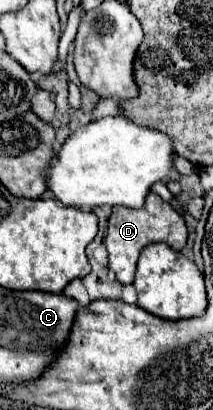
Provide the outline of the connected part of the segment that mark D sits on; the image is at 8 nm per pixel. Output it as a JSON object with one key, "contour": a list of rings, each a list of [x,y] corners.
{"contour":[[[154,192],[146,196],[146,204],[140,210],[116,206],[112,208],[112,216],[108,220],[108,234],[104,238],[104,244],[108,248],[108,258],[110,258],[110,270],[116,274],[118,282],[132,284],[136,262],[144,246],[152,242],[164,242],[174,250],[182,250],[186,246],[186,238],[188,238],[188,230],[186,230],[184,216],[178,214],[168,202],[164,202]]]}

